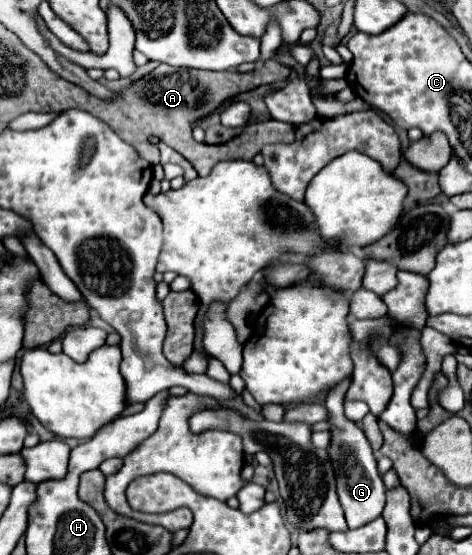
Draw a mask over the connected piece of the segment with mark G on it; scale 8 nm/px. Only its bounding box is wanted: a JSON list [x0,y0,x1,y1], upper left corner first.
[325,376,385,528]

